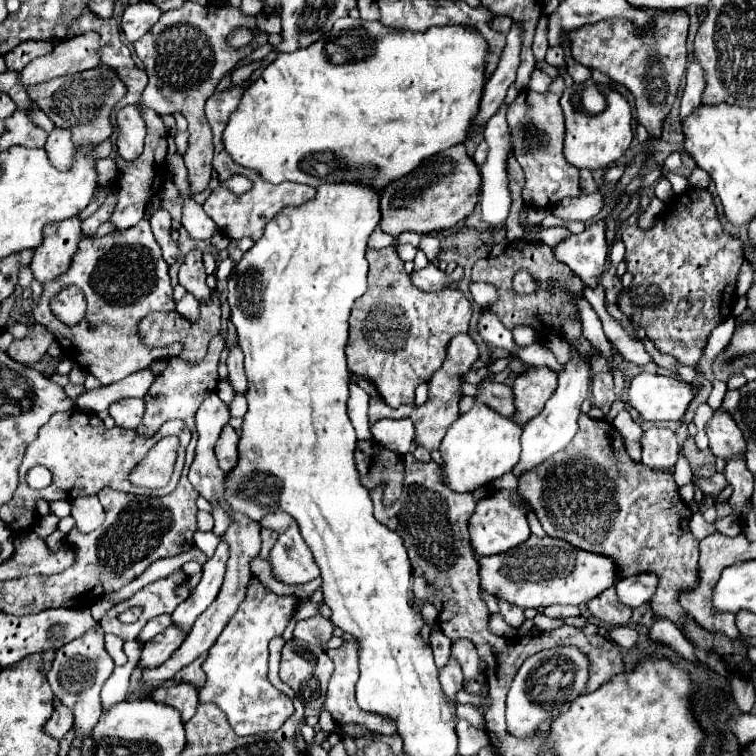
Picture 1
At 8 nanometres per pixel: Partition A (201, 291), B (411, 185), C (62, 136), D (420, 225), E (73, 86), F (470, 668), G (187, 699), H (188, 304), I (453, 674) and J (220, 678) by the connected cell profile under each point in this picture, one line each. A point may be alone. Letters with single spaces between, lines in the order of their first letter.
A
B D
C
E
F
G
H
I
J

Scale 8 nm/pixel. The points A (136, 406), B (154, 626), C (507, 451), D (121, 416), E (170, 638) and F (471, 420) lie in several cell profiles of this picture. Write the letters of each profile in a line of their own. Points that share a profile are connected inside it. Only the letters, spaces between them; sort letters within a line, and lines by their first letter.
A D
B
C F
E

